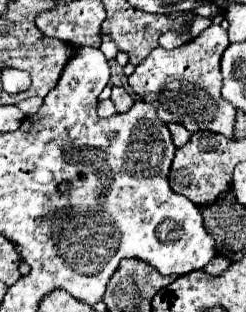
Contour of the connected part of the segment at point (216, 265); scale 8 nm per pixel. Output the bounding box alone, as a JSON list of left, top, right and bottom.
[204,255,230,275]

